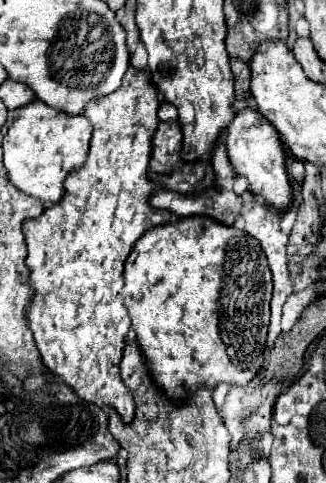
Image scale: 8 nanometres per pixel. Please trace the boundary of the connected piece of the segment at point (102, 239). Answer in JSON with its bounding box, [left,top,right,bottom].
[24,67,172,425]

